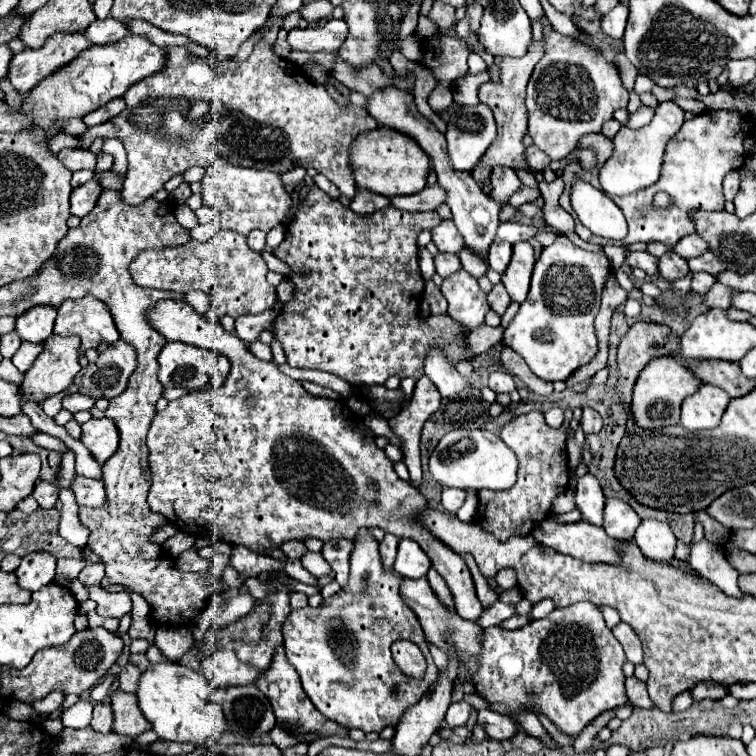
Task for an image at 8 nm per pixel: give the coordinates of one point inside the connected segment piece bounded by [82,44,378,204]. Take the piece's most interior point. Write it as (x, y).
(262, 113)

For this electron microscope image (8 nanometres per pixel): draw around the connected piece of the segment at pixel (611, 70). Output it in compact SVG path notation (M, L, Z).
M550 24L544 26L544 34L548 36L548 48L528 82L528 134L550 160L562 160L574 150L580 136L600 132L614 110L626 108L628 90L622 86L618 68L592 46L558 34Z

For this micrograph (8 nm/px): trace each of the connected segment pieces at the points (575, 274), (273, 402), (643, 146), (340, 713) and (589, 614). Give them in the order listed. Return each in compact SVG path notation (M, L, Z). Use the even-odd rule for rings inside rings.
M562 234L558 238L552 246L544 248L536 260L528 298L520 304L518 314L504 330L504 342L512 346L526 360L530 370L546 382L566 380L596 356L598 338L594 332L594 318L610 272L610 262L602 250L588 252L566 240Z
M158 300L148 308L148 322L166 340L180 340L208 348L226 356L232 364L230 374L220 388L208 388L208 394L188 392L186 396L168 402L162 412L156 412L146 438L150 452L148 470L152 474L148 506L152 510L164 514L186 534L212 540L218 538L236 546L242 544L254 552L276 548L286 540L302 540L304 536L322 542L352 538L358 530L378 526L398 538L416 540L432 560L432 566L446 580L460 618L472 622L480 618L484 608L476 598L466 562L450 548L444 548L440 540L432 540L424 528L408 524L408 516L426 508L426 500L418 488L396 476L392 462L380 448L376 448L374 434L370 434L362 418L352 418L356 414L352 414L342 400L308 394L296 380L284 376L274 362L258 360L236 334L226 332L220 324L198 314L186 300Z
M662 102L656 106L656 114L648 126L638 128L638 130L630 130L622 126L620 132L612 138L614 142L612 156L600 168L602 190L608 196L626 196L626 194L636 194L656 184L656 180L660 178L662 162L664 162L666 144L682 128L682 124L684 124L684 110L676 106L674 102Z
M360 534L356 552L352 552L348 584L326 604L292 610L282 626L284 650L288 662L296 668L302 688L312 704L344 728L382 732L386 726L396 728L402 714L420 702L436 684L438 668L428 650L424 630L416 614L400 596L402 576L384 568L378 542ZM396 640L410 640L422 650L428 670L422 680L410 678L398 670L390 646Z
M576 602L566 608L556 608L546 618L532 620L518 630L504 630L500 626L484 630L484 648L480 654L480 668L476 672L474 688L490 702L494 712L514 718L518 710L530 708L532 712L542 712L548 716L560 732L578 736L580 730L598 714L628 702L624 688L626 676L622 672L624 662L626 654L612 630L606 626L602 610L592 602Z

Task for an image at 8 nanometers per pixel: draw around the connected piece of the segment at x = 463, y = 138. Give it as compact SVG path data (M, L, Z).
M486 104L460 106L452 112L446 140L456 170L472 170L496 138L496 120Z

